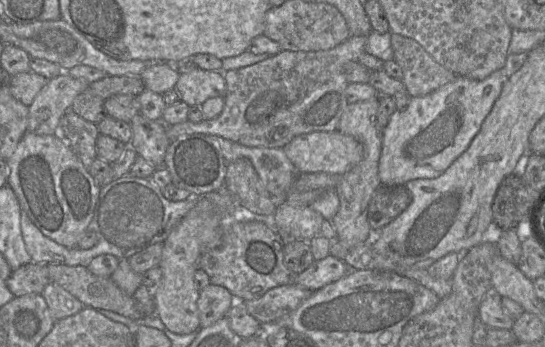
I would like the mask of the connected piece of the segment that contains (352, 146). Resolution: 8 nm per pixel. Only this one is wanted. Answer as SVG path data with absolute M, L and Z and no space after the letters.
M316 131L294 137L282 148L300 173L327 173L343 175L363 159L363 146L352 136L340 133Z

